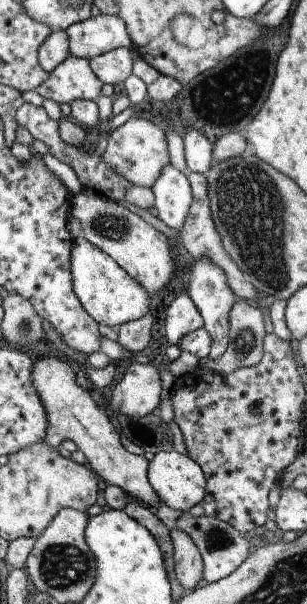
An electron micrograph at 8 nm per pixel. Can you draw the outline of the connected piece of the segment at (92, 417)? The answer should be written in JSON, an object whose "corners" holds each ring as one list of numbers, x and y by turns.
{"corners":[[52,352,39,355,30,368,30,381,45,411,47,426,44,441,50,447,59,447,61,440,71,440,83,453,86,465,97,478,107,485,121,488,128,499,135,500,152,511,162,504,148,483,147,461,143,455,132,455,123,449,113,419,97,407,87,390,77,386,74,381,72,363,61,360]]}

